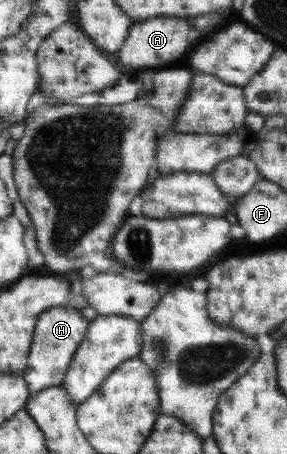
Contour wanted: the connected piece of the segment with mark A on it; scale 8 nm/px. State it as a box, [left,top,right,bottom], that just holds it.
[113,16,194,72]

